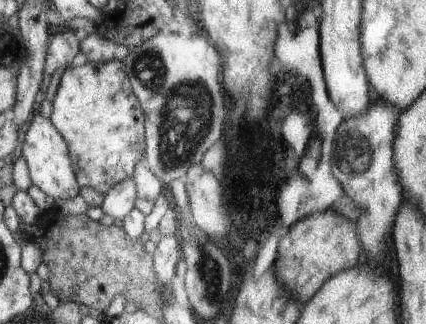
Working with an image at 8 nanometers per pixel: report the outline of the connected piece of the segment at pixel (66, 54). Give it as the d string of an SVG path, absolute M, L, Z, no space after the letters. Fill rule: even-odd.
M75 30L61 31L61 33L51 37L49 47L47 47L47 59L45 60L44 77L40 91L45 92L47 90L51 75L57 69L69 65L79 51L81 51L80 41L75 36Z

